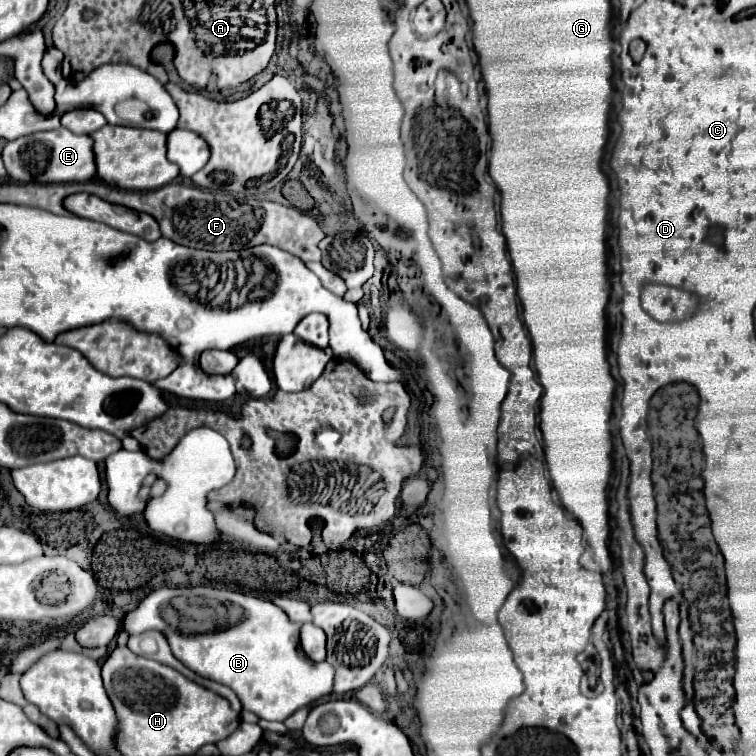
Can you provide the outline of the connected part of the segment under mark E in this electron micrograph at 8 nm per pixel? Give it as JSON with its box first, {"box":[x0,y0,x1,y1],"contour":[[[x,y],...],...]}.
{"box":[2,127,96,183],"contour":[[[58,127],[54,131],[40,131],[40,133],[32,133],[32,135],[8,141],[2,149],[2,159],[8,175],[20,183],[88,181],[96,175],[90,135],[76,135],[64,127]]]}

